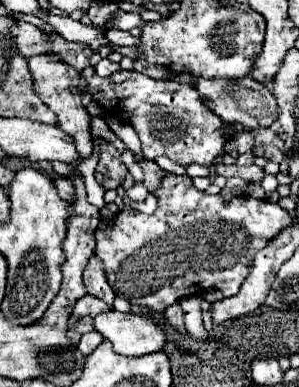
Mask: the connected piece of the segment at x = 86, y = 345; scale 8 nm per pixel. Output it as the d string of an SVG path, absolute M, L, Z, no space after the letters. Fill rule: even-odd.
M93 330L93 332L89 332L89 334L83 334L83 336L81 336L81 342L77 344L77 348L79 348L79 352L81 352L81 354L89 356L89 354L91 354L91 350L95 350L101 342L103 342L103 336L101 336L97 330Z

